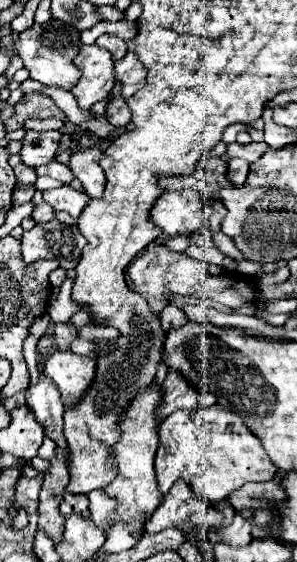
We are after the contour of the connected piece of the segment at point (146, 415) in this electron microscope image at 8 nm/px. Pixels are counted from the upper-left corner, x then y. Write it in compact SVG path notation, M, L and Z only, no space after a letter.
M151 384L151 388L141 392L141 396L135 396L131 406L123 414L123 420L119 424L123 436L113 446L113 452L115 452L117 462L119 462L119 472L117 472L117 478L105 488L107 494L111 494L111 496L115 496L119 500L117 512L113 516L113 524L119 522L119 520L131 522L133 532L137 534L137 538L141 534L139 516L149 518L153 514L153 510L161 504L161 492L157 488L157 478L155 478L155 468L153 468L153 458L155 458L157 444L159 444L157 422L153 420L153 410L159 404L159 400L161 400L161 388Z

